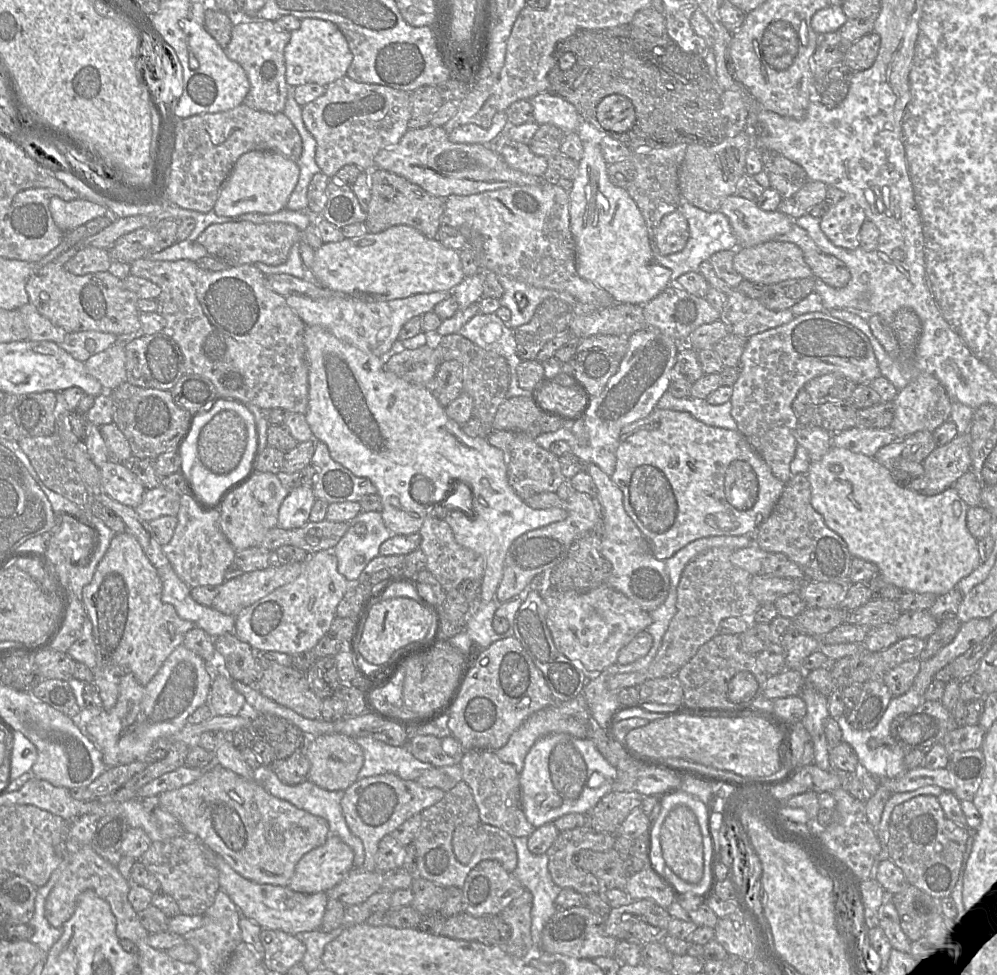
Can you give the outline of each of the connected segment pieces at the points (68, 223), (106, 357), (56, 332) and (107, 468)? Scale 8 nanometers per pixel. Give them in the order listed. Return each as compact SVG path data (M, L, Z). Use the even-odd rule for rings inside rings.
M52 197L49 210L58 228L64 233L97 218L111 216L105 206L90 202L85 199L65 201L59 197Z
M112 345L84 362L88 374L100 382L104 391L111 391L126 382L124 347Z
M31 303L20 307L18 311L29 329L29 340L52 341L60 344L68 334L63 328L54 325L41 315Z
M109 460L98 469L102 492L132 508L141 503L146 489L130 470L129 464Z

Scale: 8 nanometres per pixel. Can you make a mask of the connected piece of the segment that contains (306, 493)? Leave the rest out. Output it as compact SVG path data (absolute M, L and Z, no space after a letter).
M299 485L290 490L280 506L276 527L289 530L304 526L315 500L312 487Z

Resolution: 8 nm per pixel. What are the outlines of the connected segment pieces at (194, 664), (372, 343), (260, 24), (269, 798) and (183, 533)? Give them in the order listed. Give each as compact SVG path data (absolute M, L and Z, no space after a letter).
M182 644L170 654L159 672L147 685L139 684L132 673L126 673L120 678L120 692L114 708L108 711L104 710L94 717L84 717L82 712L81 719L74 720L100 749L103 762L107 767L144 760L153 750L156 741L182 730L188 724L188 717L198 707L208 703L212 679L213 673L210 665Z
M451 291L418 293L389 301L365 302L345 294L312 299L300 295L286 296L288 306L306 326L317 326L331 332L341 341L366 353L381 357L398 339L402 326L415 316L433 311L436 304L449 297Z
M244 14L229 16L232 20L231 39L224 50L229 59L245 70L250 82L250 90L243 104L272 114L283 112L287 99L284 49L291 33L276 29L273 21Z
M218 764L205 769L200 778L179 789L158 795L158 806L173 815L187 835L196 837L242 877L258 884L288 886L295 866L310 850L323 845L329 834L327 821L270 794L262 783L245 779Z
M187 492L180 497L180 508L176 517L177 525L172 539L162 546L174 572L191 589L223 584L225 572L234 562L236 550L221 530L220 511L200 510L190 492Z

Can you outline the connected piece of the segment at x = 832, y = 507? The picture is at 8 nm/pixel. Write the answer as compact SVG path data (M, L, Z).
M834 446L820 460L810 462L806 476L811 486L812 507L843 538L850 554L874 563L887 582L903 591L944 595L981 564L977 540L966 524L969 506L954 487L932 496L902 488L874 457Z

